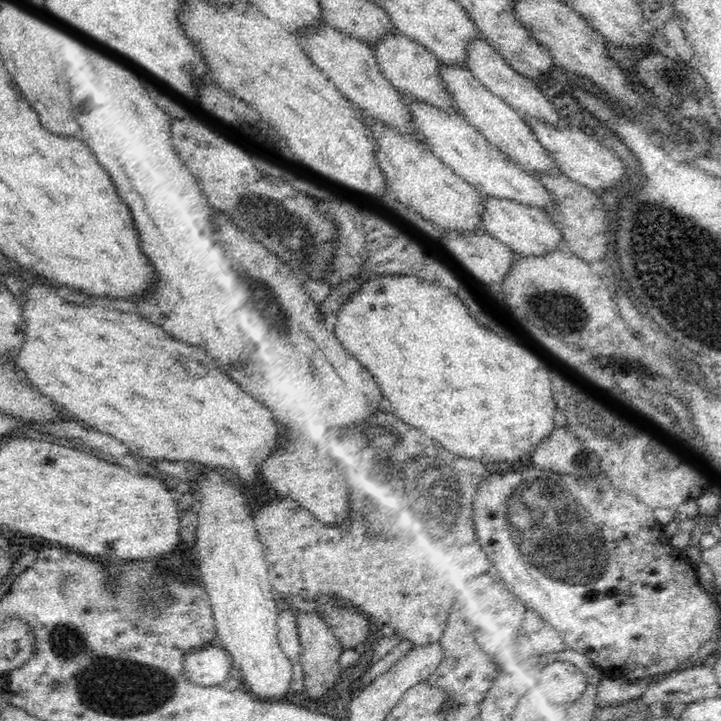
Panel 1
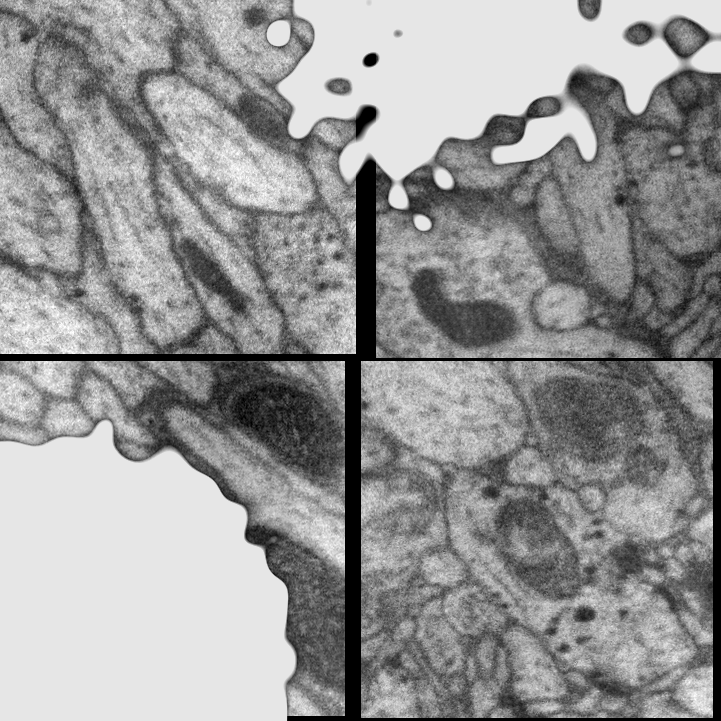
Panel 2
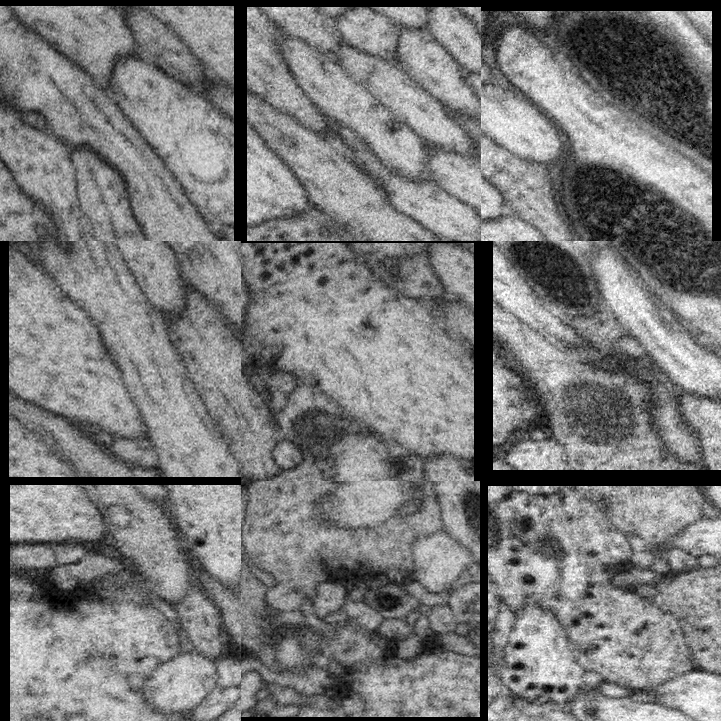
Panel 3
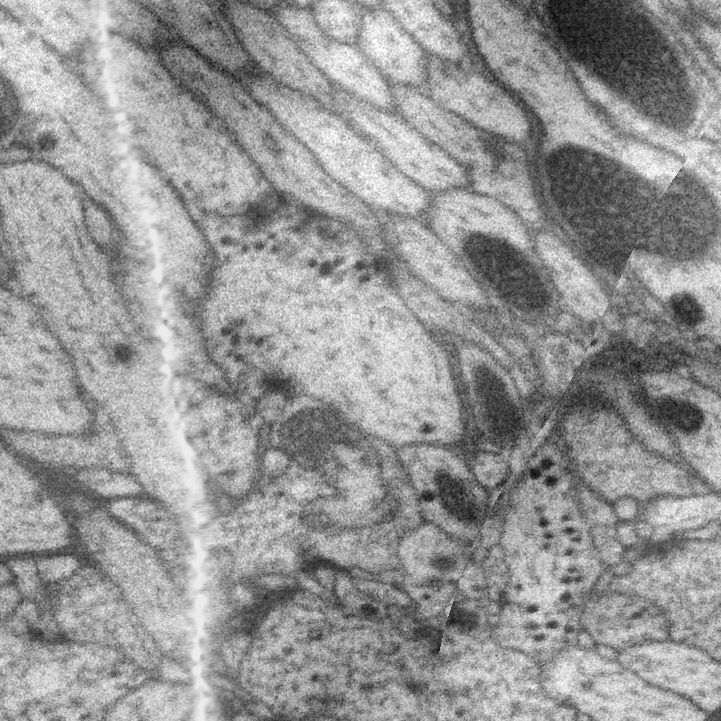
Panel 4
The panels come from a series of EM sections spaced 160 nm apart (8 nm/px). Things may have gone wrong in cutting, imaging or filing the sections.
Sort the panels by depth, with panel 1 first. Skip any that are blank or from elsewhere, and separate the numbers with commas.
1, 2, 3, 4

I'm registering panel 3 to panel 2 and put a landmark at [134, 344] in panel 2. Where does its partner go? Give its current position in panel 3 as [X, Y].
[148, 346]

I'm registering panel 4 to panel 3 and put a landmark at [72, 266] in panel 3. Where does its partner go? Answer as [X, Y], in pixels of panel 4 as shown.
[58, 293]

